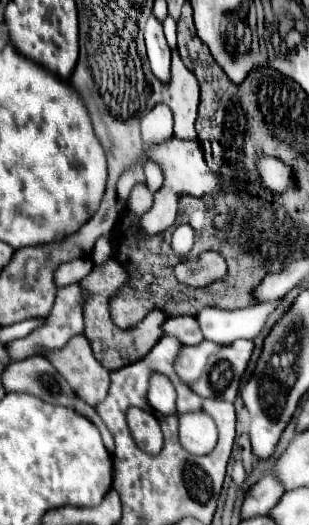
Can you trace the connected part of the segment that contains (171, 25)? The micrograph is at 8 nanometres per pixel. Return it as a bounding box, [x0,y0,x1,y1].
[163,16,177,48]

